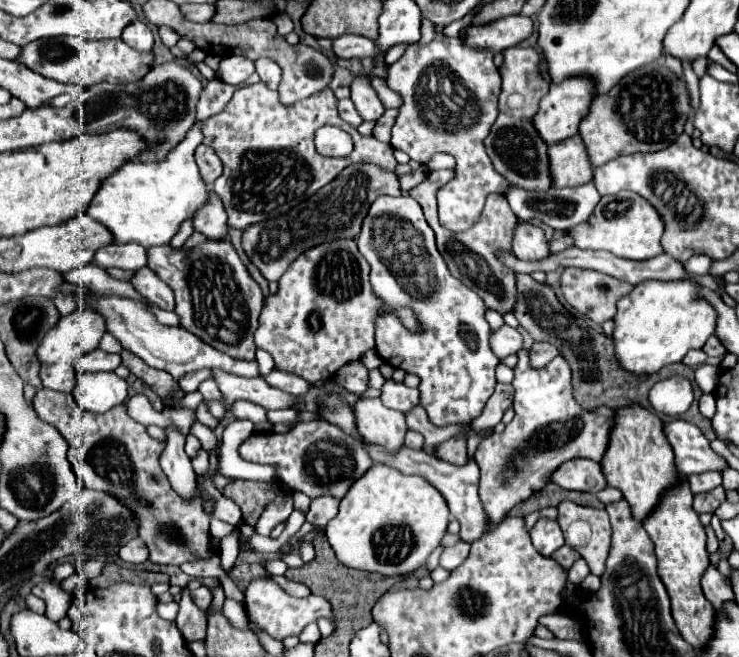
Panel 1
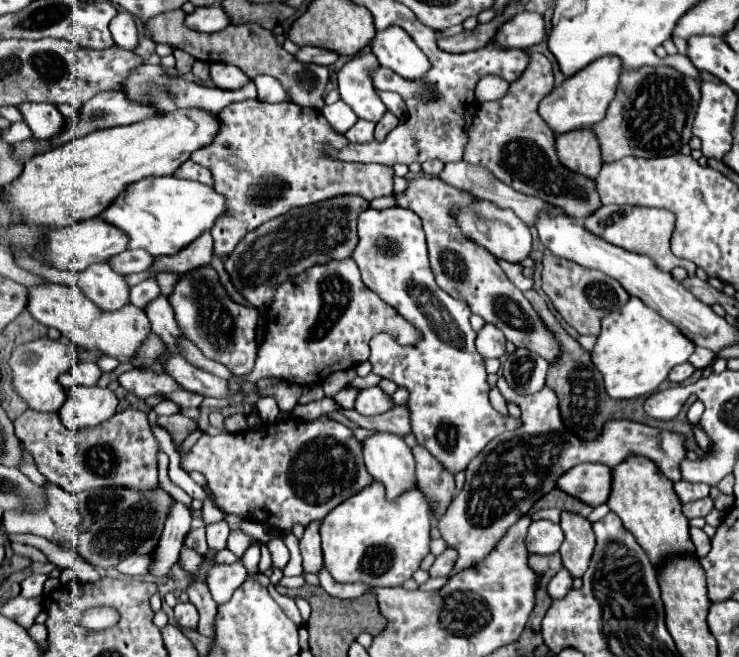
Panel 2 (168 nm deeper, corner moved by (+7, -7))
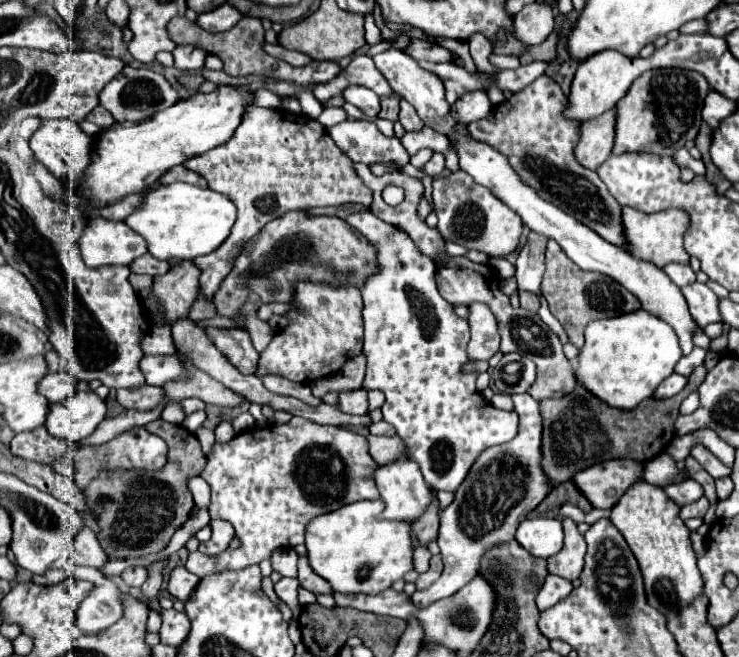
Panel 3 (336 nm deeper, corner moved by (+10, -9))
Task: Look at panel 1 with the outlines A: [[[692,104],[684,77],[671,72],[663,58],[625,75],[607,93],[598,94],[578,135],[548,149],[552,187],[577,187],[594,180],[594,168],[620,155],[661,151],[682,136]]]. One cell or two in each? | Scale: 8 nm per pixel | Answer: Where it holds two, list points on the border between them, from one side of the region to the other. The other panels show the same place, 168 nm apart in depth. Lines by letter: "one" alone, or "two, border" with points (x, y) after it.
A: two, border (578, 134), (586, 150), (594, 167)

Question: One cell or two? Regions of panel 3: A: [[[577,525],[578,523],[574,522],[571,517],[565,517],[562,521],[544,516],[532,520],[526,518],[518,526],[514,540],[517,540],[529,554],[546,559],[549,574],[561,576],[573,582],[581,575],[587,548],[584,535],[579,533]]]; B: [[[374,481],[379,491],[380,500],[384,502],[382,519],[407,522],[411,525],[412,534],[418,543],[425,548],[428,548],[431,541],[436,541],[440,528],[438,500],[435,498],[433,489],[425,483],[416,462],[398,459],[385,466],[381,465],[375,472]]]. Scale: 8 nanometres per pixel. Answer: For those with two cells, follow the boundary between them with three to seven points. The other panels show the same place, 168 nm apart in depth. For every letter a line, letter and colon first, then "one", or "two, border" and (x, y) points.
A: two, border (562, 521), (563, 544), (560, 549), (546, 559)
B: two, border (434, 497), (424, 512), (411, 525)

